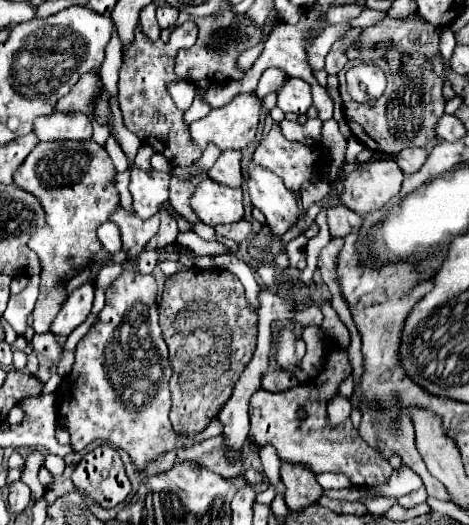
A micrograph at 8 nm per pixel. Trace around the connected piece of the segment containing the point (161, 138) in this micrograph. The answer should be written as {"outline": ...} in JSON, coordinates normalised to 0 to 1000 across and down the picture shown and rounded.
{"outline":[[[397,40],[375,51],[356,82],[348,82],[343,74],[322,78],[301,63],[292,48],[288,78],[267,97],[258,139],[254,139],[254,196],[258,196],[267,242],[279,253],[288,253],[301,269],[322,276],[330,291],[348,295],[365,310],[365,330],[373,330],[373,322],[412,318],[429,299],[424,280],[407,272],[407,253],[403,253],[403,238],[390,230],[390,211],[373,204],[352,166],[360,154],[377,154],[377,143],[369,139],[377,97],[384,91],[409,90],[420,69],[422,53],[409,40]]]}

